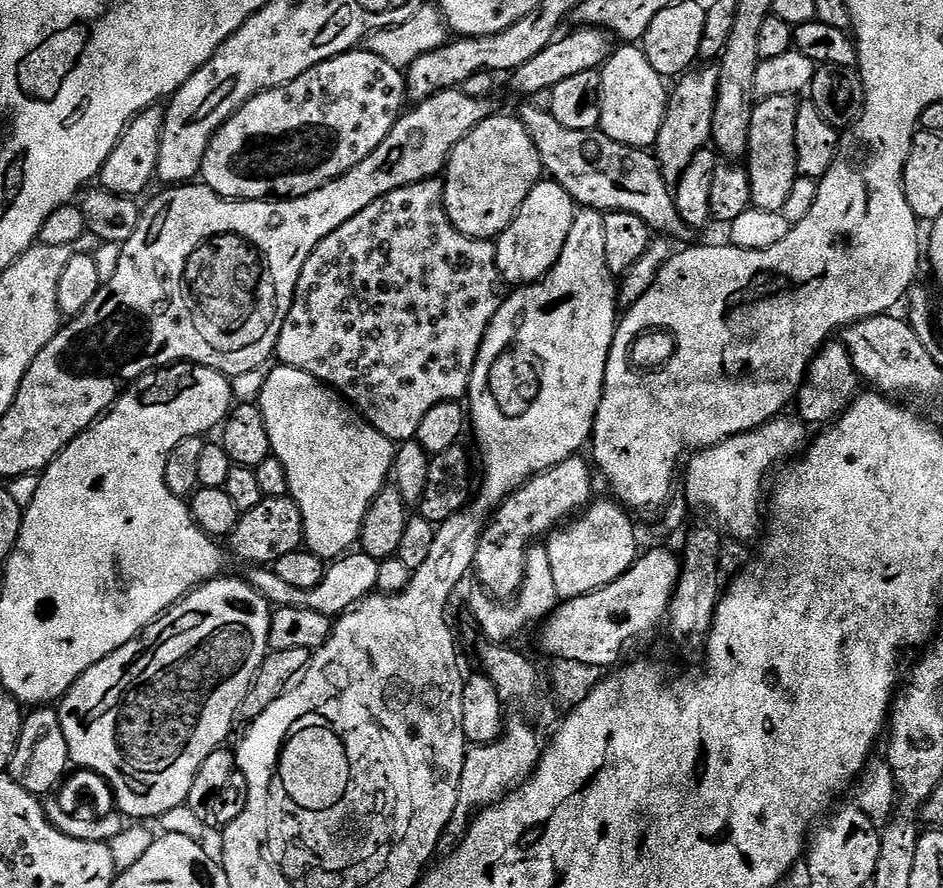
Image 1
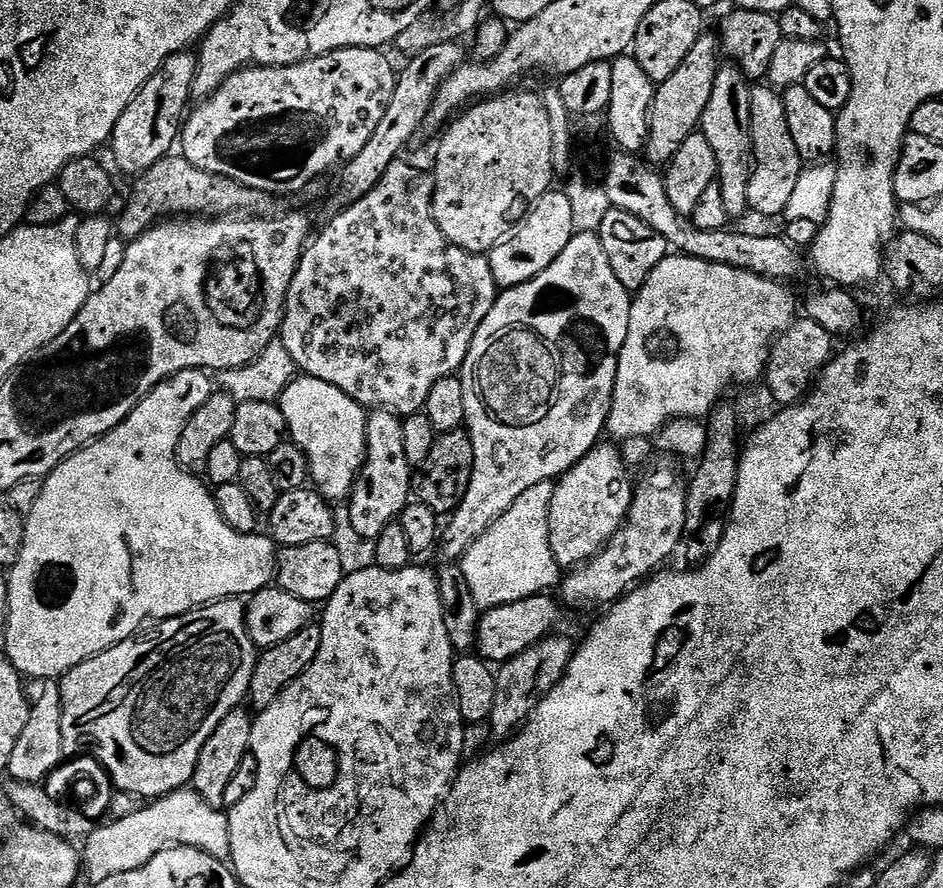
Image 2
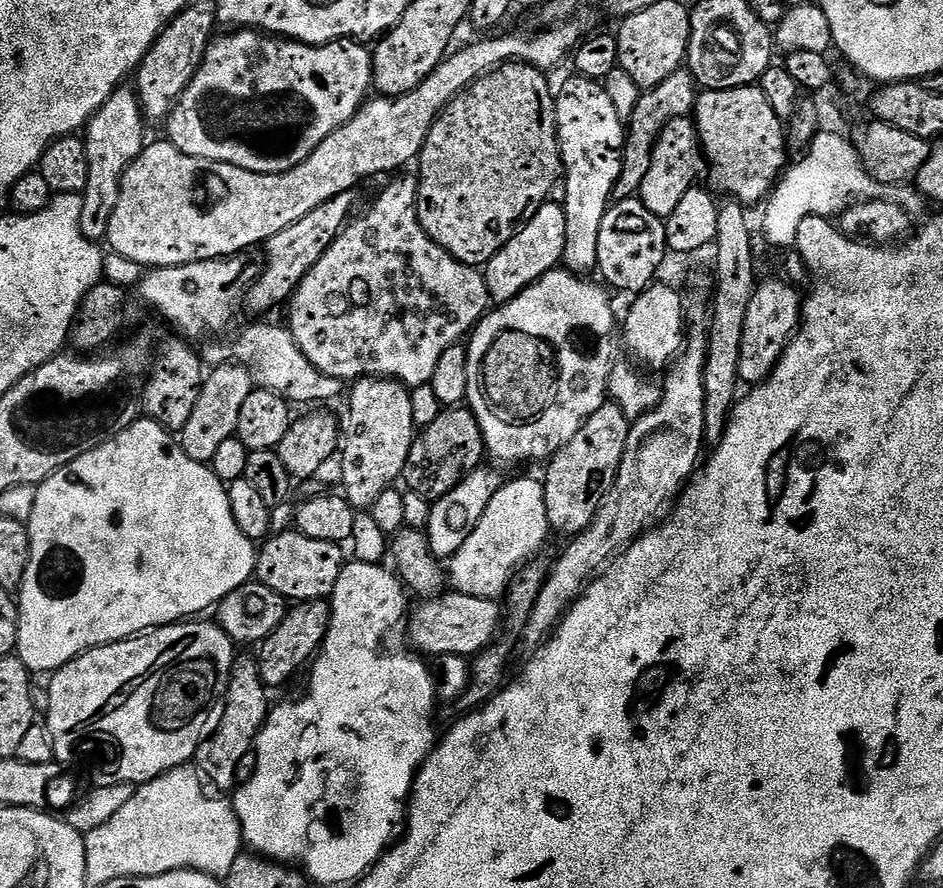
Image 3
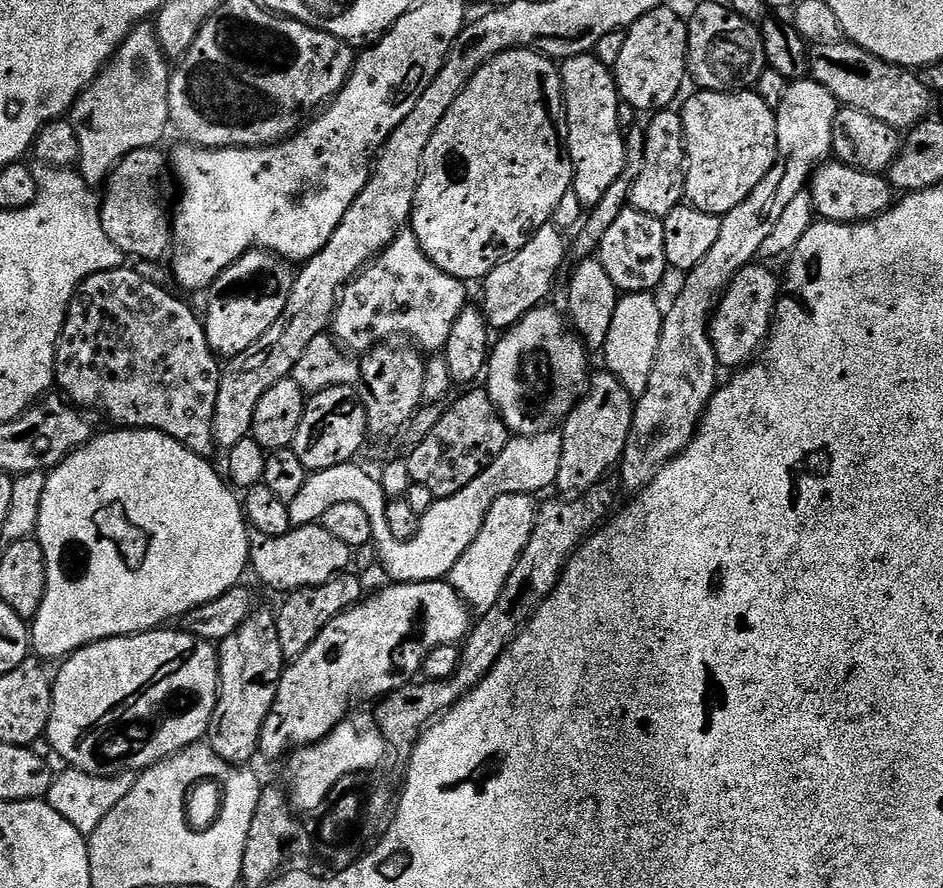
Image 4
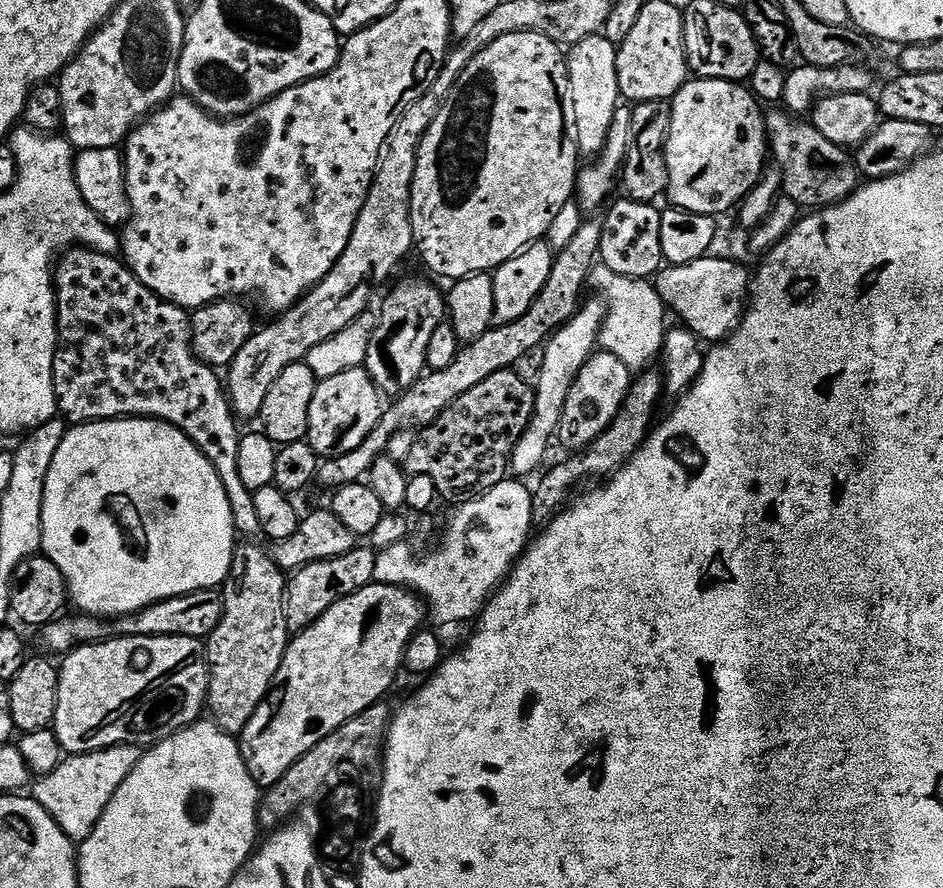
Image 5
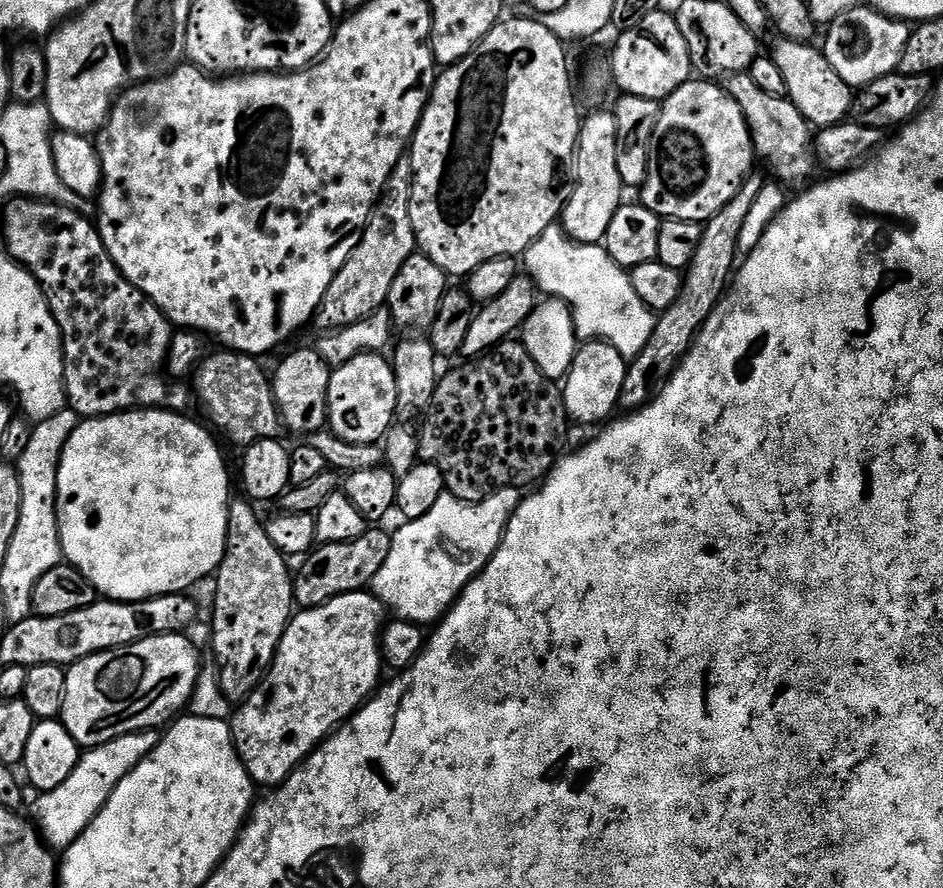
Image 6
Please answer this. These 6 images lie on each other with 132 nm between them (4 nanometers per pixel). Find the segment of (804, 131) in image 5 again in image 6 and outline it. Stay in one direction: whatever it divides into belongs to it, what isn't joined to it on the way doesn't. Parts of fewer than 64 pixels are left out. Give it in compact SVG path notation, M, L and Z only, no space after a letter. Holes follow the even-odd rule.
M738 72L727 77L726 90L742 110L752 131L752 146L757 157L760 156L772 167L772 172L781 185L800 184L804 186L813 179L812 171L818 168L818 161L810 151L814 144L814 132L798 106L787 96L768 94L754 82L748 72Z

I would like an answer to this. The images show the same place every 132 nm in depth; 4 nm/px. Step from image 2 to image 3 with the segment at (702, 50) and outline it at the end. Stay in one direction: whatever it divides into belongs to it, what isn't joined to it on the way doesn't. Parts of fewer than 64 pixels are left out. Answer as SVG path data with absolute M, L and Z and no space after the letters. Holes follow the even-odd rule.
M687 70L675 72L657 88L645 91L639 97L637 108L633 116L626 121L626 135L624 137L624 173L618 178L616 200L627 200L639 193L642 182L650 170L650 158L665 126L675 120L683 120L693 115L696 107L698 85Z

